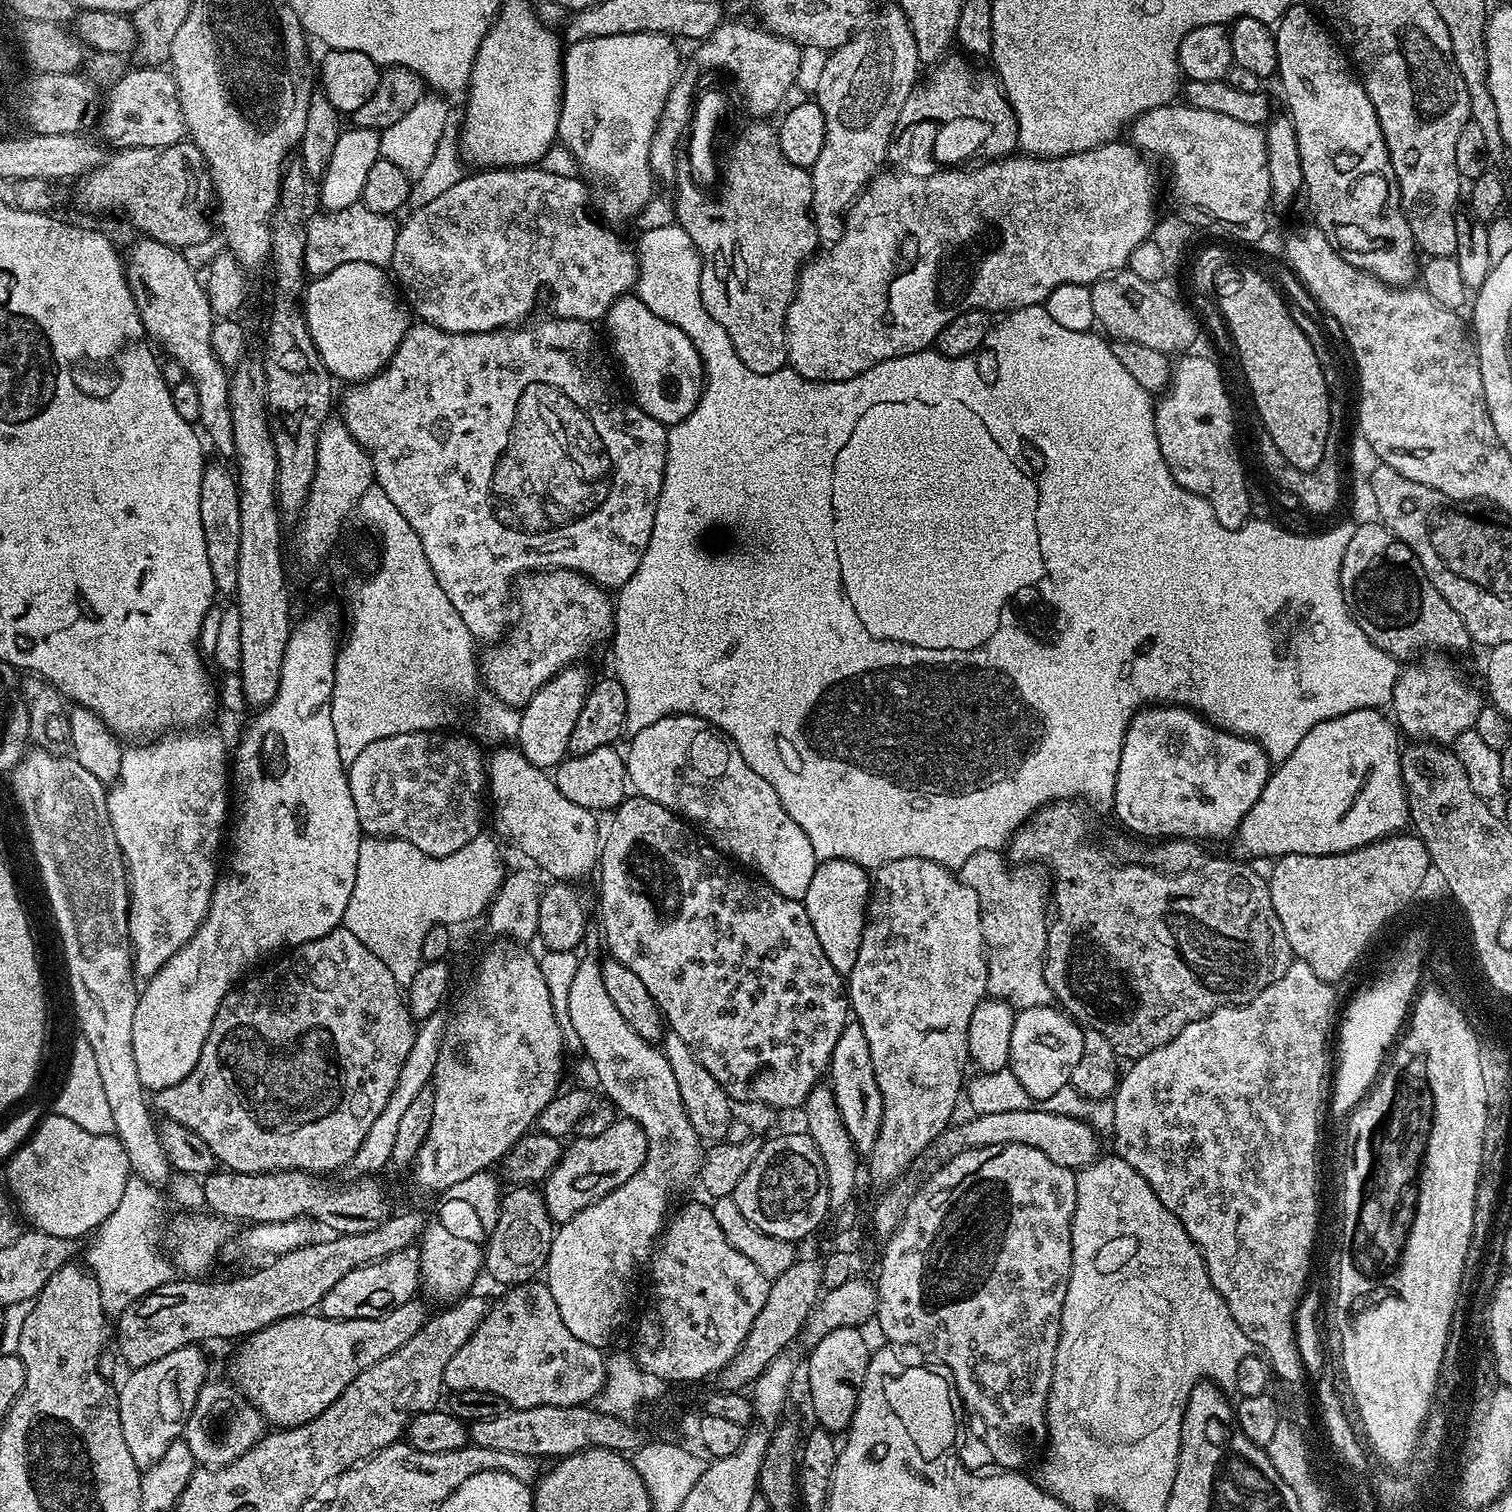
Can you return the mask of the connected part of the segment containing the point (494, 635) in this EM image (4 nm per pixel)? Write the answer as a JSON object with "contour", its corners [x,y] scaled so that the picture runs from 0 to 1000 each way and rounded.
{"contour":[[[377,210],[364,211],[313,221],[303,221],[288,217],[286,214],[273,214],[259,239],[249,249],[228,256],[230,257],[228,263],[224,265],[224,276],[246,304],[248,322],[253,323],[255,329],[261,332],[263,340],[269,343],[271,351],[274,351],[276,354],[282,372],[284,373],[290,388],[292,388],[292,393],[298,396],[298,401],[303,403],[303,409],[308,411],[308,417],[311,417],[313,423],[315,425],[328,425],[334,420],[337,409],[333,405],[333,401],[336,399],[336,394],[337,397],[340,384],[345,380],[374,376],[385,379],[400,390],[409,390],[417,380],[419,380],[422,372],[425,372],[425,366],[433,351],[433,337],[438,323],[442,297],[442,283],[430,276],[430,274],[425,272],[413,260],[413,263],[410,260],[394,228],[391,214]]]}

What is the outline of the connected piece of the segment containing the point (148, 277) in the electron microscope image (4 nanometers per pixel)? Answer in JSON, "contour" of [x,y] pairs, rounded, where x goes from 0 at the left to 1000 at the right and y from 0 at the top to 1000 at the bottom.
{"contour":[[[93,157],[85,169],[85,176],[83,173],[85,190],[90,200],[89,208],[95,214],[97,224],[101,228],[106,228],[109,233],[108,235],[120,242],[124,252],[128,258],[131,258],[131,280],[137,293],[139,296],[140,293],[144,301],[153,303],[156,298],[151,269],[152,246],[147,239],[144,239],[140,231],[139,221],[142,208],[137,198],[136,188],[132,183],[130,183],[130,181],[130,178],[125,174],[120,165],[97,157]]]}

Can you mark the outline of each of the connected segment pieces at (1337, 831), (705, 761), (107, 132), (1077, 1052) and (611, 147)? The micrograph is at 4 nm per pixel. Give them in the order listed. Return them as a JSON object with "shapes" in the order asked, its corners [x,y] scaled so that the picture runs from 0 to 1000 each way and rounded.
{"shapes":[[[[901,468],[872,478],[858,491],[856,499],[841,509],[832,530],[817,548],[819,565],[882,566],[928,551],[933,540],[931,523],[926,511],[927,487],[915,472],[911,468]]],[[[445,472],[437,474],[435,478],[430,478],[430,480],[422,483],[416,489],[418,490],[415,492],[415,497],[414,497],[415,507],[418,509],[426,508],[426,516],[429,518],[427,526],[431,529],[447,538],[456,546],[472,550],[472,553],[470,553],[470,558],[477,564],[481,565],[485,569],[490,569],[487,570],[493,575],[498,574],[495,575],[515,591],[531,597],[533,589],[536,589],[536,581],[538,581],[541,571],[536,554],[530,549],[530,546],[528,546],[528,544],[525,544],[525,541],[520,538],[517,530],[515,530],[515,525],[512,525],[512,520],[509,520],[507,515],[499,512],[499,509],[496,509],[493,501],[491,501],[491,499],[481,487],[464,475]]],[[[88,44],[70,62],[71,67],[66,77],[66,87],[75,95],[75,99],[109,98],[122,92],[122,76],[113,47],[108,44]]],[[[698,665],[675,667],[672,669],[667,706],[675,716],[678,726],[683,725],[686,729],[690,729],[707,718],[710,708],[714,706],[717,684],[718,681]]],[[[426,21],[390,25],[375,30],[374,37],[377,40],[377,46],[373,52],[373,64],[370,66],[369,93],[377,99],[377,102],[380,102],[383,113],[389,114],[390,120],[394,119],[394,122],[392,122],[390,124],[392,138],[405,135],[411,132],[413,127],[421,127],[430,120],[430,91],[433,91],[434,81],[444,55],[451,47],[450,37],[444,28],[445,27],[439,22]]]]}

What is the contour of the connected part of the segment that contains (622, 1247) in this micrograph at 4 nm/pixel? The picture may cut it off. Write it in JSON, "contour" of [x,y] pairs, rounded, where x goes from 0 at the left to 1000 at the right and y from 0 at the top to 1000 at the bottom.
{"contour":[[[392,618],[387,618],[385,627],[389,630],[382,634],[380,649],[377,649],[374,677],[378,679],[378,683],[384,687],[387,697],[392,700],[394,714],[397,716],[397,721],[402,724],[400,725],[401,729],[411,739],[419,741],[427,750],[429,756],[427,766],[422,776],[419,776],[419,779],[399,791],[396,795],[388,798],[388,800],[371,809],[367,813],[362,830],[361,849],[369,863],[369,869],[372,869],[372,874],[374,874],[374,880],[377,880],[377,882],[380,882],[382,888],[399,892],[399,889],[404,888],[405,883],[409,880],[410,875],[413,873],[413,864],[415,862],[415,849],[417,848],[421,838],[429,835],[436,817],[440,811],[443,804],[442,796],[444,791],[454,788],[462,778],[464,755],[462,750],[459,750],[459,745],[456,745],[456,739],[452,733],[452,723],[448,721],[448,716],[446,716],[446,710],[443,708],[443,702],[440,702],[438,695],[429,688],[422,687],[422,684],[419,684],[419,681],[414,679],[414,673],[409,671],[403,657],[401,657],[401,652],[398,652],[397,636],[394,635],[392,630],[394,627],[394,622]]]}

